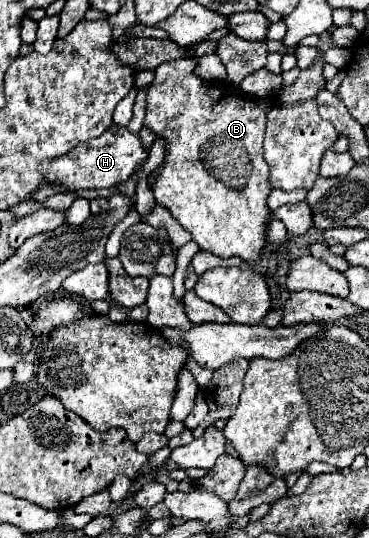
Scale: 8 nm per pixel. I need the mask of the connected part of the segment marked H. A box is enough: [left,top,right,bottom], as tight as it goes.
[40,124,148,188]

